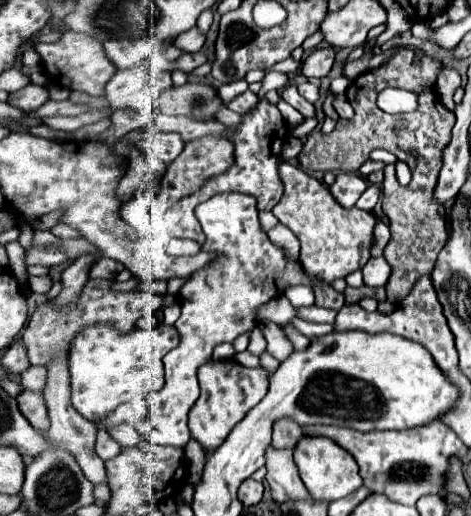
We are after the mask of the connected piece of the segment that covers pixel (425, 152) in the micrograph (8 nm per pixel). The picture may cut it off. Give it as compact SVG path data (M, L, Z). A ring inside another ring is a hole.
M399 50L385 66L369 70L355 78L355 82L347 88L345 96L355 110L351 120L339 120L337 128L329 134L311 132L305 140L303 152L299 154L299 162L303 158L303 170L321 170L321 172L355 172L375 148L383 148L393 152L399 160L403 160L413 174L413 182L409 186L401 186L393 181L392 165L384 168L383 212L389 218L391 240L383 250L385 260L391 266L391 276L387 282L387 300L391 304L401 302L417 284L417 278L431 274L437 254L445 244L445 210L433 202L433 190L437 186L439 170L441 170L441 150L449 144L451 128L455 124L453 112L449 112L435 94L437 74L442 63L428 56L423 56L418 65L414 64L411 50ZM385 88L403 88L419 94L419 108L411 114L383 114L377 108L377 94Z

